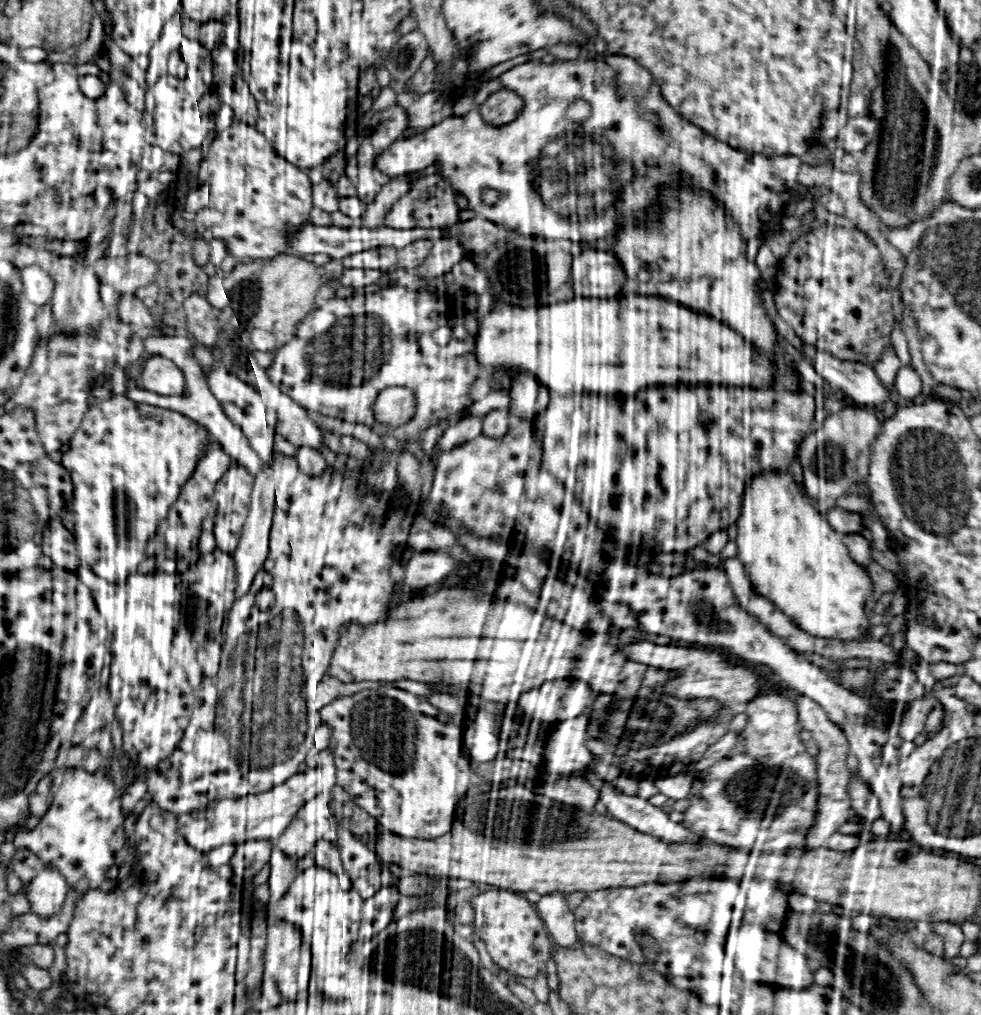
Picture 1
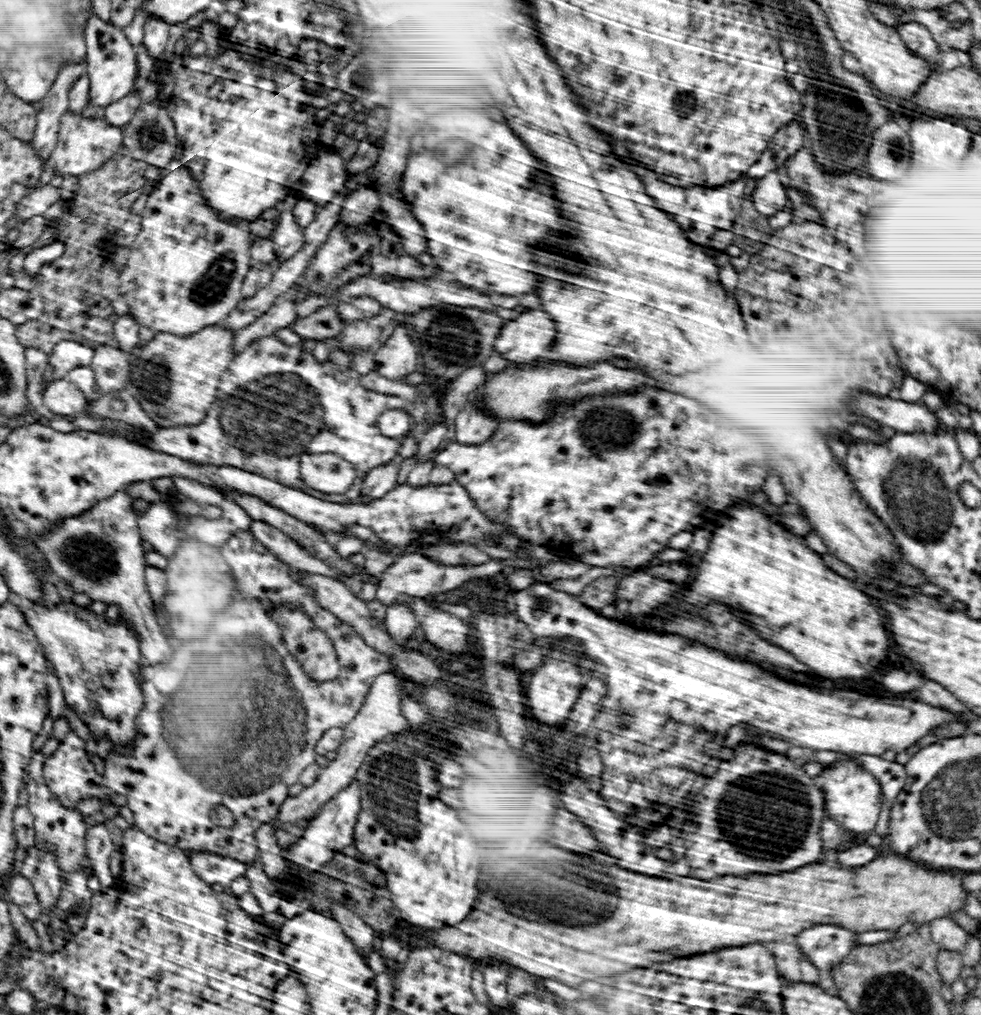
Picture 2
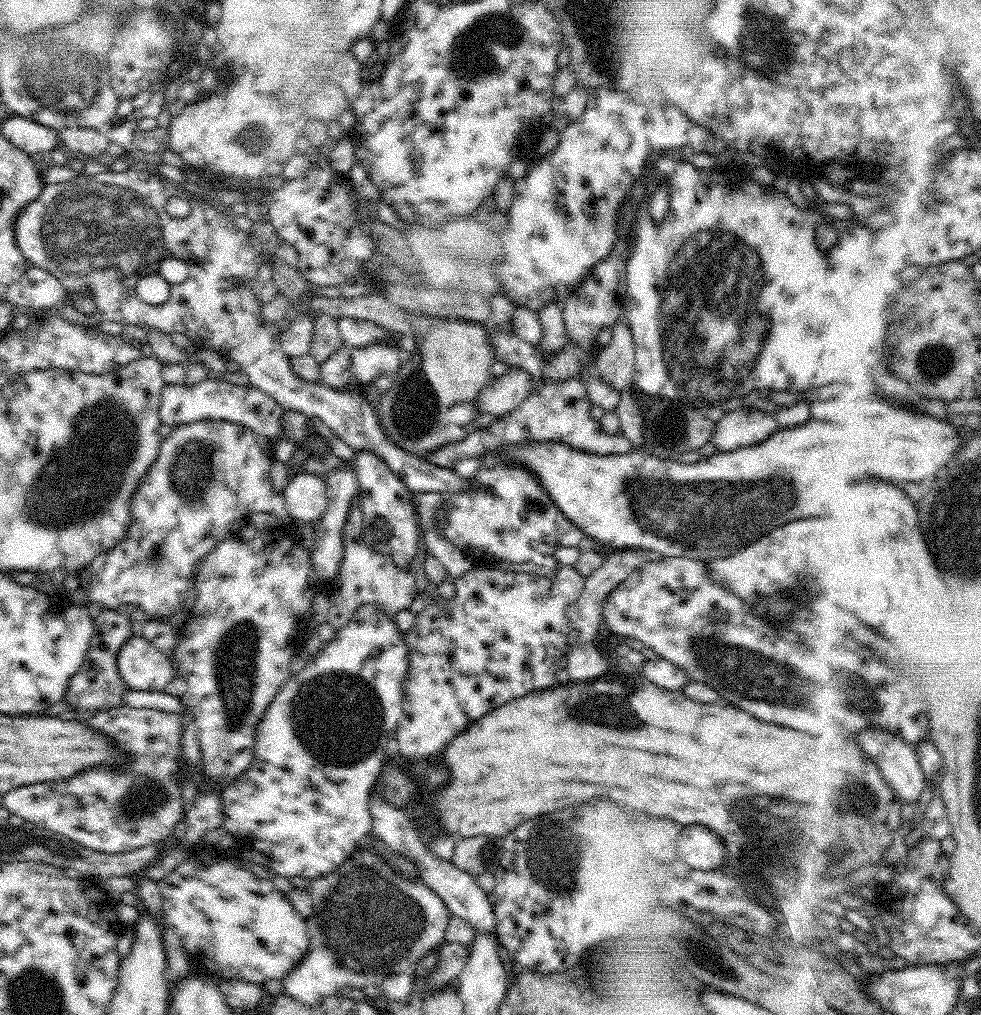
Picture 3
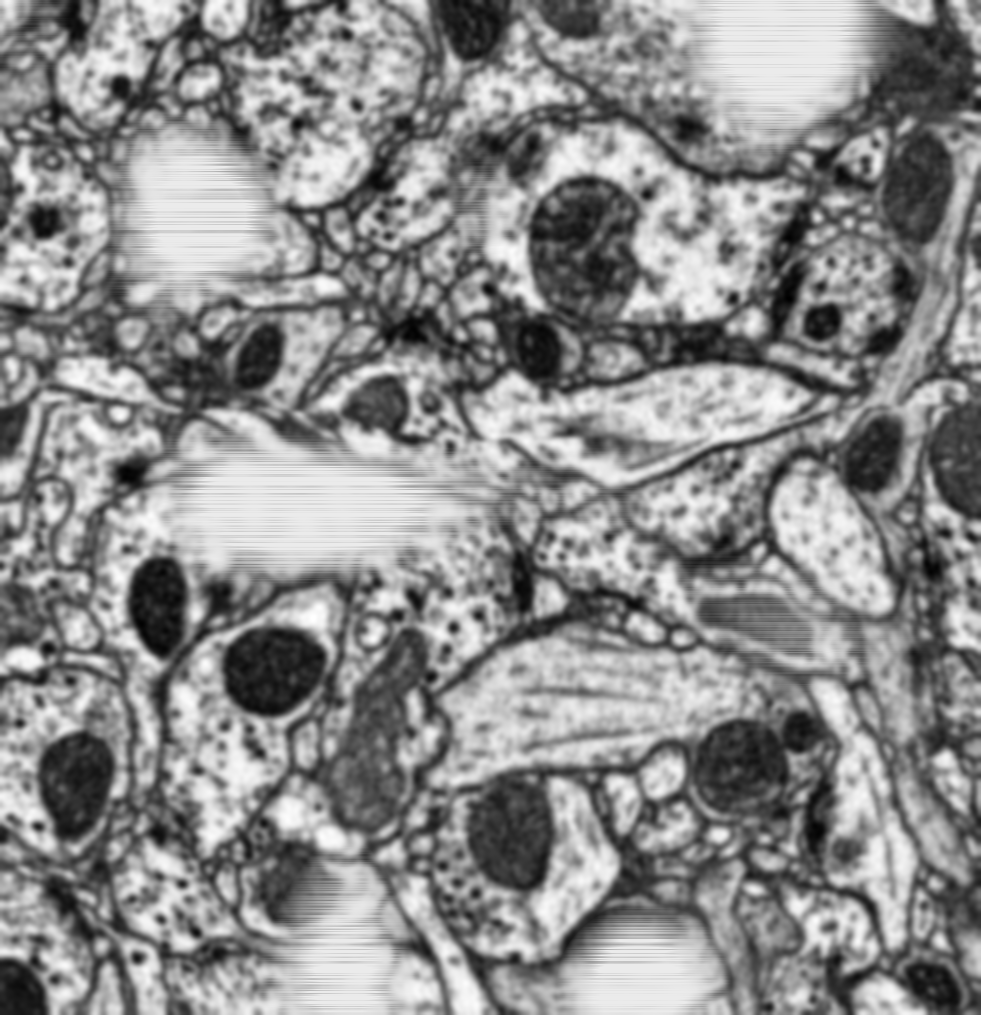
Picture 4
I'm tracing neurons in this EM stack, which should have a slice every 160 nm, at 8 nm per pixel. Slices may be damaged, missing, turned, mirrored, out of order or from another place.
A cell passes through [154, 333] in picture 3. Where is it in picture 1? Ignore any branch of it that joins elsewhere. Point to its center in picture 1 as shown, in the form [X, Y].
[77, 307]

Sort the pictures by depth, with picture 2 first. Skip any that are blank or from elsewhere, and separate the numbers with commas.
2, 1, 4, 3

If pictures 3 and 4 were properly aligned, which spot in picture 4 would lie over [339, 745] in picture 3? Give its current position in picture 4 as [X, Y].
[272, 693]

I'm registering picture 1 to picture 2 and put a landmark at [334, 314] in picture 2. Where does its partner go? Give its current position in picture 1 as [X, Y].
[399, 266]

